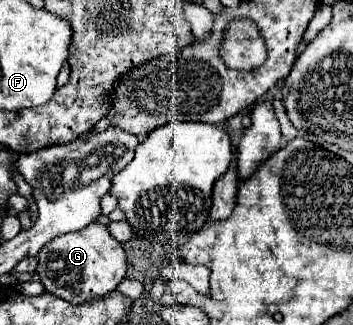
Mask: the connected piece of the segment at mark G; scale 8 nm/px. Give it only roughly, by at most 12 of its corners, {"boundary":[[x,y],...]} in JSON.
{"boundary":[[97,223],[39,251],[45,291],[75,305],[121,283],[121,243]]}

